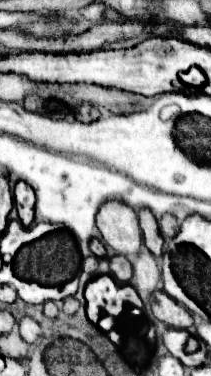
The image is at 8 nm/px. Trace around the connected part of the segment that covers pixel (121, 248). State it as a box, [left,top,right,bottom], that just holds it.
[97,199,141,255]

